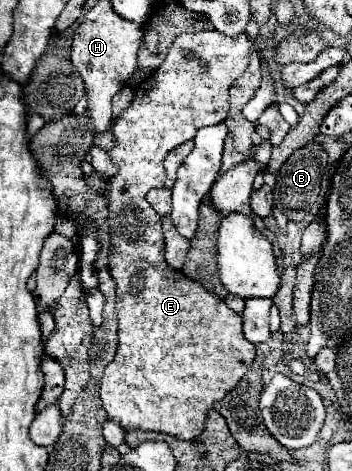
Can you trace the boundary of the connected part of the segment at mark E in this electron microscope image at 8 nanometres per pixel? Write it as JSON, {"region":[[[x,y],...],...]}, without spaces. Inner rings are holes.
{"region":[[[217,30],[179,34],[163,64],[147,76],[137,88],[135,98],[127,110],[119,114],[113,122],[113,134],[117,146],[109,150],[111,162],[117,166],[117,174],[109,176],[103,172],[93,172],[83,176],[91,190],[101,192],[107,198],[109,208],[109,232],[111,232],[111,252],[109,252],[109,272],[117,284],[117,316],[119,316],[119,346],[113,362],[107,364],[99,396],[103,408],[113,422],[117,422],[125,432],[161,432],[181,440],[193,440],[205,430],[207,414],[213,406],[241,382],[241,378],[251,370],[255,358],[255,344],[247,342],[243,336],[243,318],[231,314],[231,310],[217,302],[217,298],[205,288],[191,282],[181,272],[167,266],[163,258],[163,232],[161,216],[149,206],[147,192],[161,188],[167,180],[163,160],[167,152],[185,140],[193,140],[197,130],[203,126],[219,124],[229,112],[229,88],[247,70],[251,56],[261,50],[259,40],[251,40],[247,34],[225,36]],[[183,52],[193,52],[197,58],[205,60],[207,66],[197,64],[197,60],[185,60]]]}

